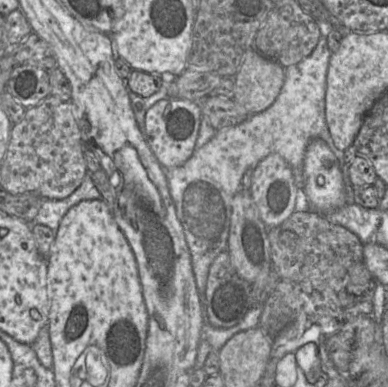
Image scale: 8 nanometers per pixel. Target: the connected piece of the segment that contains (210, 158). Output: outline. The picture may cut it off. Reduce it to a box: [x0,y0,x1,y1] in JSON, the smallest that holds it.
[166,36,345,353]

